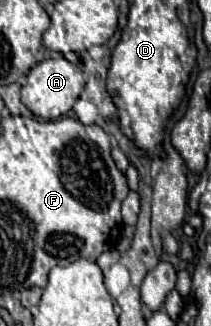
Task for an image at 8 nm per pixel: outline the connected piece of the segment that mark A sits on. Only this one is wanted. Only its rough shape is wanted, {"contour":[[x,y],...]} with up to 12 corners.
{"contour":[[68,59],[30,69],[22,103],[40,119],[68,113],[84,75]]}

